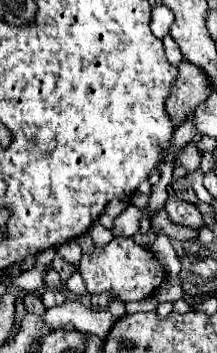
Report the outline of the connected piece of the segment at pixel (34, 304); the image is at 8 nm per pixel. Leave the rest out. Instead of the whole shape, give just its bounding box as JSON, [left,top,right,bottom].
[23,294,45,316]

